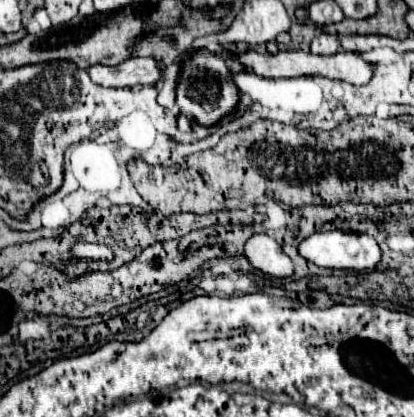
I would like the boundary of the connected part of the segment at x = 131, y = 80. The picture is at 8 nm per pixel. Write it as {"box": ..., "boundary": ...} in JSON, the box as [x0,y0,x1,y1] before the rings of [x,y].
{"box":[87,58,163,88],"boundary":[[[129,58],[117,66],[93,64],[87,68],[87,72],[95,84],[107,88],[157,84],[163,78],[163,68],[157,58]]]}

